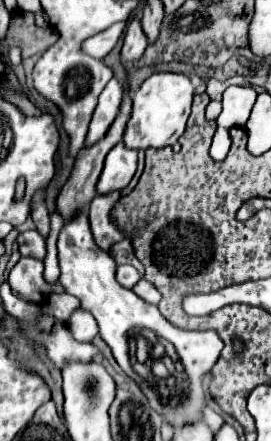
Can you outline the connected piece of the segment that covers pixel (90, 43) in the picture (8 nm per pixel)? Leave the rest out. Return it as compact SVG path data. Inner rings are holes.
M116 22L114 26L106 28L104 32L86 38L86 40L82 42L82 46L80 46L82 52L88 54L88 56L92 56L92 58L98 58L98 60L104 58L104 56L116 46L118 38L120 38L122 32L124 32L124 26L126 26L126 22Z

